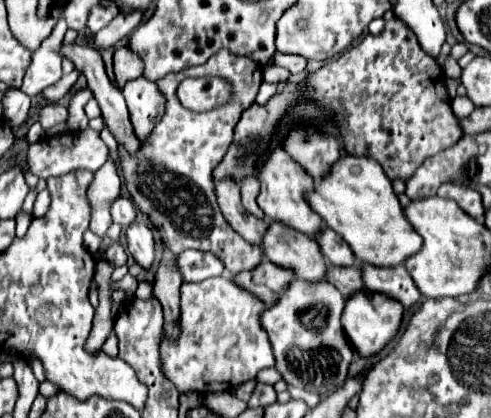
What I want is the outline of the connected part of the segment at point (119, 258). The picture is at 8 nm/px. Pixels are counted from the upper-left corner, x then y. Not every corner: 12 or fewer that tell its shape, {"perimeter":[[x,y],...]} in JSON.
{"perimeter":[[122,244],[100,250],[98,256],[122,266],[128,260]]}

